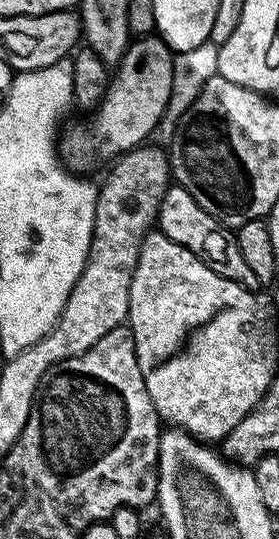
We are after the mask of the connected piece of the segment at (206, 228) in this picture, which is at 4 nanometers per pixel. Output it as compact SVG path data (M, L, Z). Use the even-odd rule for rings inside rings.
M173 184L166 190L165 195L161 197L161 207L155 222L160 233L175 240L175 244L187 248L199 260L203 260L203 264L207 264L211 272L248 290L258 289L259 284L251 273L251 268L247 268L243 256L239 253L236 237L219 220L215 220L215 216L199 208L195 196L191 196L191 192L187 192L182 186Z

